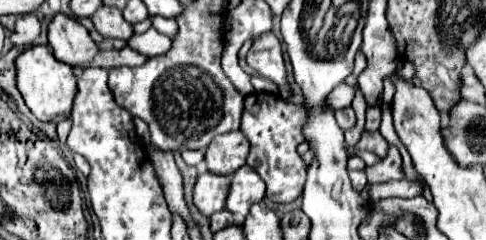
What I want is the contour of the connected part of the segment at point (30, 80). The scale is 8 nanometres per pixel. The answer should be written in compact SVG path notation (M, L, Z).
M34 46L16 58L16 80L26 106L40 122L58 124L60 120L70 118L74 98L78 94L76 76L68 64L62 64L54 58L48 46Z

